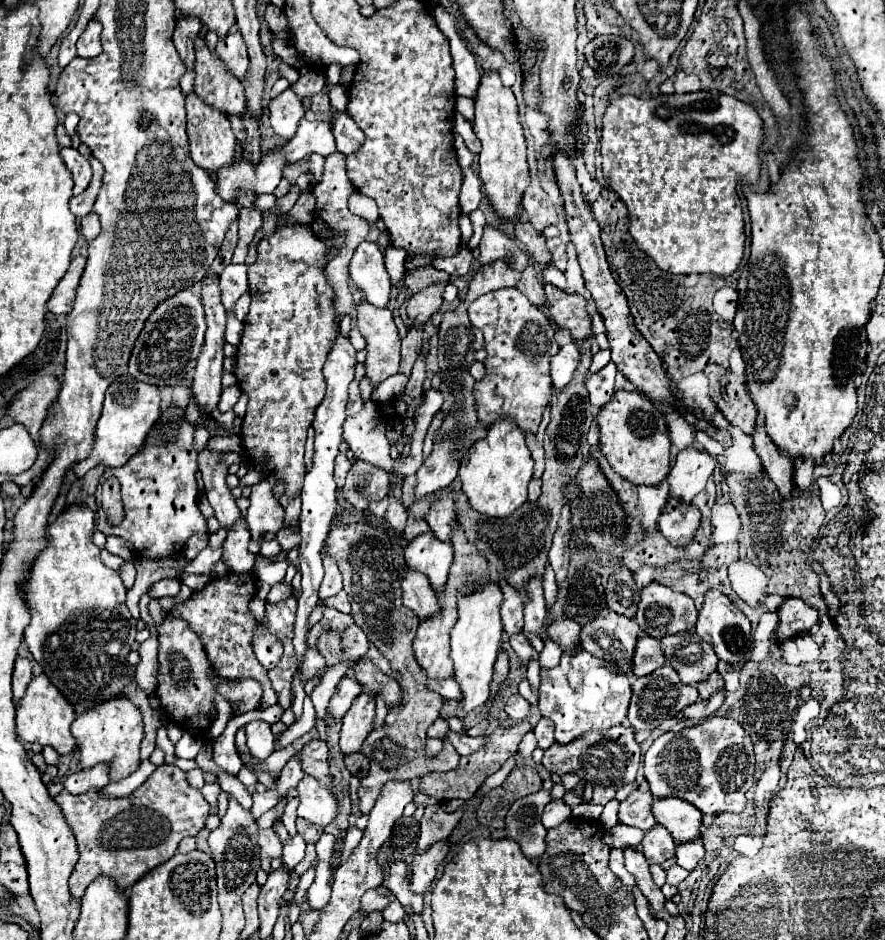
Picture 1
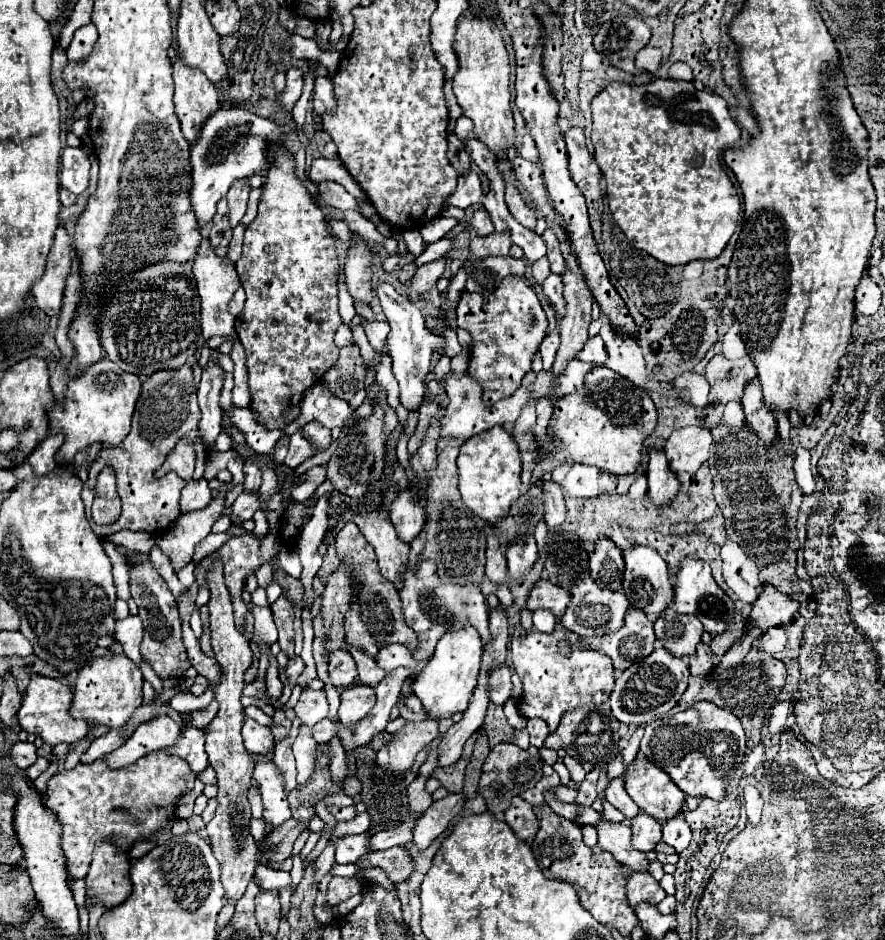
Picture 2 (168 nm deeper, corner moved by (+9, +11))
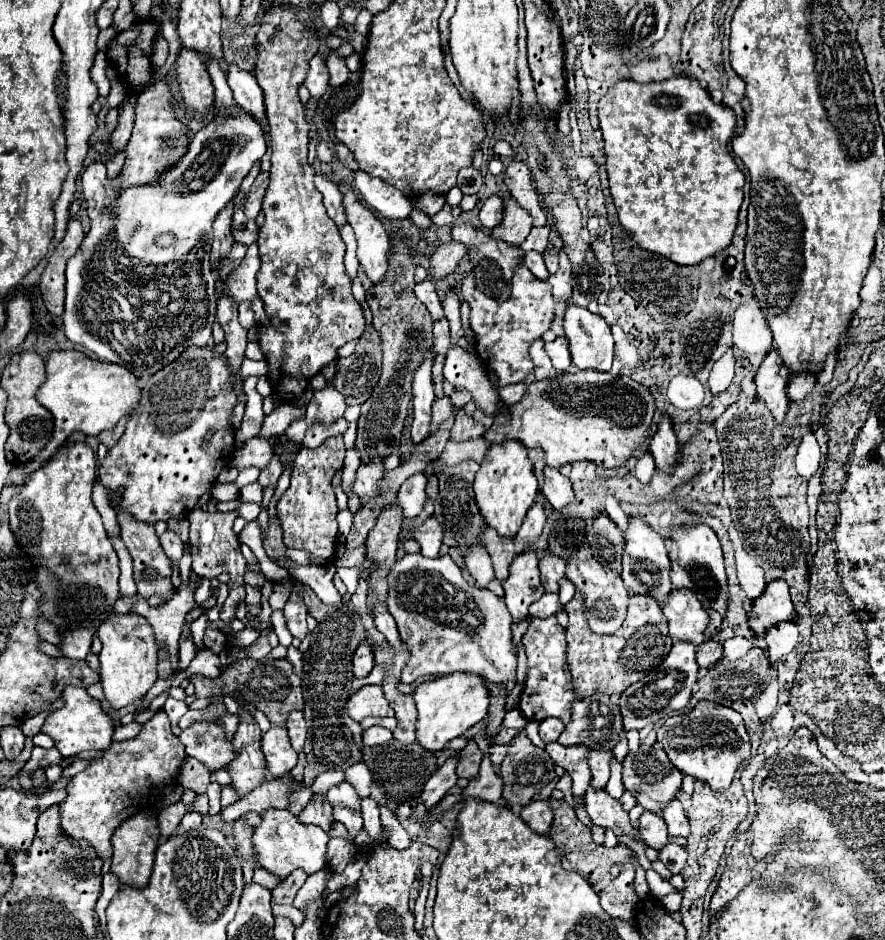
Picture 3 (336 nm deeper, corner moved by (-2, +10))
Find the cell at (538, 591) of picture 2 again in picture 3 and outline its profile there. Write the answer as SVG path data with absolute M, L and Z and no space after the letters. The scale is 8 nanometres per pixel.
M547 554L541 562L539 562L539 570L541 570L541 582L545 592L559 592L559 582L565 578L565 560Z

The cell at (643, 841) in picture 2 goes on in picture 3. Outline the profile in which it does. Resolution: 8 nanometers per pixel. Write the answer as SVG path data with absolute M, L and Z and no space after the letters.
M643 812L641 814L639 832L641 832L643 842L649 848L655 848L655 850L661 850L667 844L667 838L669 838L667 824L663 822L663 818L659 814L653 814L653 812Z

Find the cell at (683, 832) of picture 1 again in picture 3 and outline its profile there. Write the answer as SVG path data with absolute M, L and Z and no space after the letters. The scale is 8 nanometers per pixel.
M659 744L641 746L637 752L629 752L627 758L623 760L623 784L637 798L637 802L649 812L661 814L663 806L675 800L677 792L681 790L681 780L683 780L683 774L679 774L679 770L671 766L665 750Z

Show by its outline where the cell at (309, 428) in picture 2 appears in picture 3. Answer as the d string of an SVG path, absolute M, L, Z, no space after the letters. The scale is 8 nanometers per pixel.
M329 382L329 386L325 390L313 394L313 400L309 402L307 414L305 414L307 426L309 428L313 428L315 424L331 426L331 424L335 424L335 420L339 420L343 416L345 408L347 408L345 398Z

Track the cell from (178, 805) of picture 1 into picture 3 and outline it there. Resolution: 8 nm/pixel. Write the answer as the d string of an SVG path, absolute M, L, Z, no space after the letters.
M165 710L155 712L139 736L125 742L113 742L101 758L91 762L89 770L79 772L67 782L67 798L59 804L59 824L63 832L73 840L87 840L99 858L107 860L107 854L111 854L113 830L143 810L131 794L163 792L163 788L177 786L185 758L185 748L171 732Z

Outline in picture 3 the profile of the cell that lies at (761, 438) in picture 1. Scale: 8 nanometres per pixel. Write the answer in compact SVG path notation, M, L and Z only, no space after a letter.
M771 350L765 356L765 360L761 362L757 376L755 376L757 396L767 404L775 422L779 422L779 424L785 420L787 408L789 408L789 400L787 400L789 378L791 378L791 374L779 362L779 356L775 350Z

